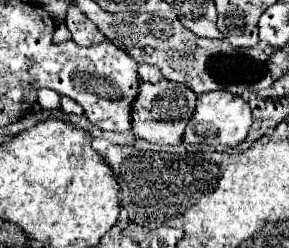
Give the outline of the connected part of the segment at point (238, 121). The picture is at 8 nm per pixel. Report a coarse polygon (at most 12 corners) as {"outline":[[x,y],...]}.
{"outline":[[228,91],[198,97],[184,143],[240,145],[248,103]]}

